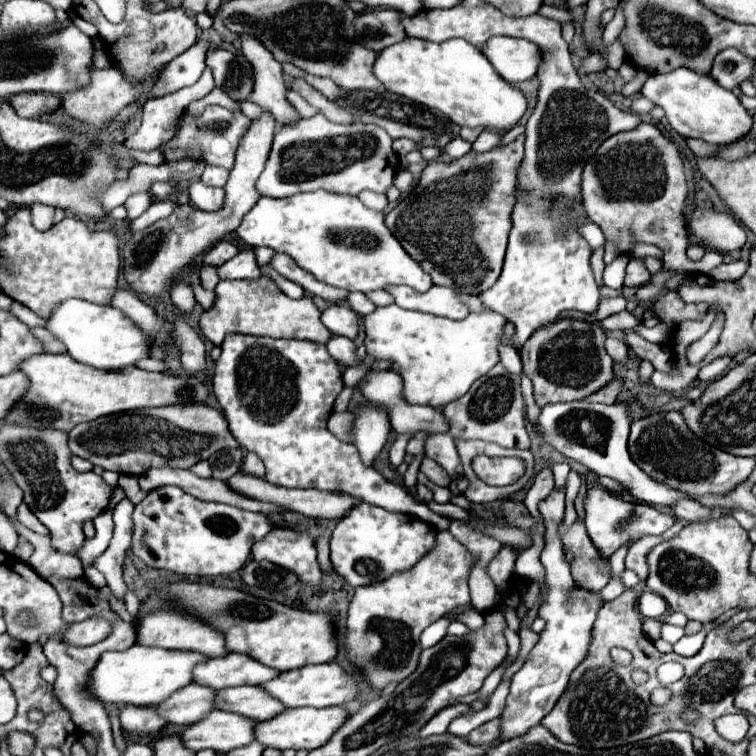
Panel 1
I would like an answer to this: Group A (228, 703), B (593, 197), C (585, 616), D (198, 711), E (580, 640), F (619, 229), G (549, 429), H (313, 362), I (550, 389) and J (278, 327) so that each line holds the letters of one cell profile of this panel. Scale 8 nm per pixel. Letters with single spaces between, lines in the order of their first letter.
A
B F
C E
D
G
H
I
J

